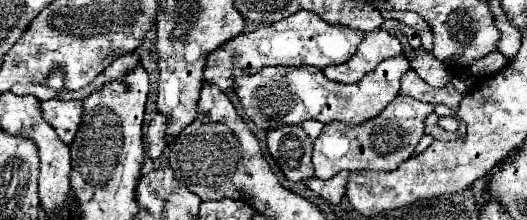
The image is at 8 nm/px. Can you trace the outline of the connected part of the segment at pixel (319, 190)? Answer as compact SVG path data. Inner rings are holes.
M341 171L339 175L331 177L329 181L321 181L321 179L309 179L305 181L305 185L317 193L319 197L327 199L329 203L339 203L345 195L345 185L349 181L349 171Z

